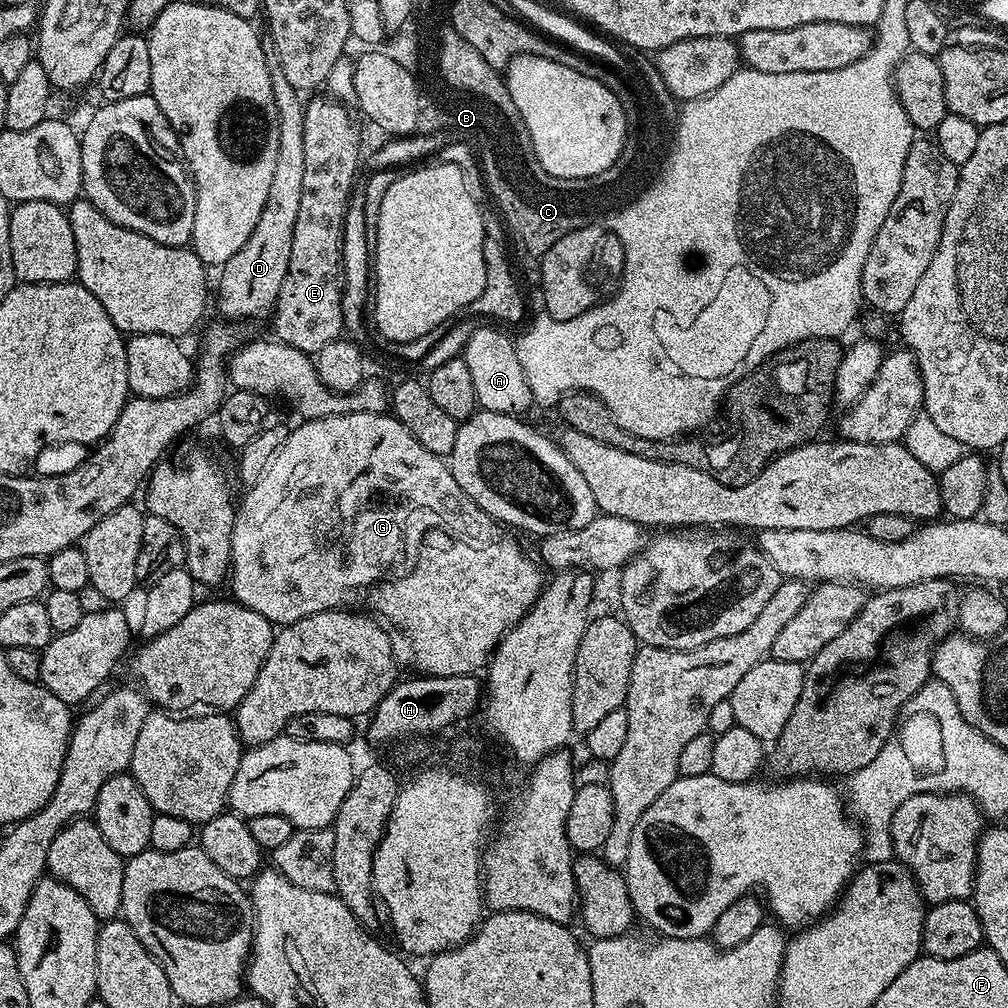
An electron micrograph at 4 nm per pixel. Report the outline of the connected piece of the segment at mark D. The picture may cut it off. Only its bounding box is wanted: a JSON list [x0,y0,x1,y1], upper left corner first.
[214,38,306,321]

